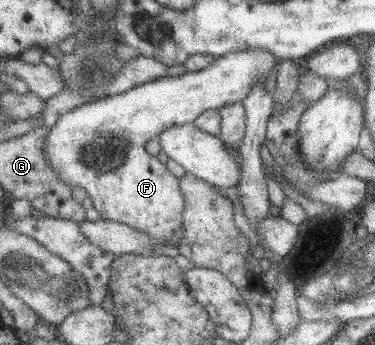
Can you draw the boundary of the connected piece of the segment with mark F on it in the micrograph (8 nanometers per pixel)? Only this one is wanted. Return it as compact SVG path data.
M267 51L228 53L214 58L214 62L202 70L151 80L125 92L99 97L68 110L59 115L43 142L47 163L69 188L83 188L101 220L120 222L137 232L145 233L155 247L148 254L156 254L159 252L157 244L170 240L174 232L182 231L184 198L179 190L179 179L165 165L145 152L145 144L174 125L192 123L204 110L218 109L220 106L242 101L259 78L265 78L272 70L276 70L279 61Z

